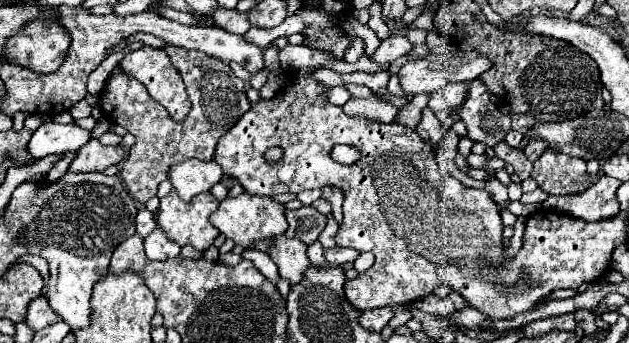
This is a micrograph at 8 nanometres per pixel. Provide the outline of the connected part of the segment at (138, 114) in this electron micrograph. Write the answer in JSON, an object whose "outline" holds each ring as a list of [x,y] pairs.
{"outline":[[[171,45],[165,47],[165,53],[171,57],[175,69],[185,81],[185,89],[193,105],[183,123],[175,123],[159,107],[159,103],[151,99],[143,83],[127,77],[117,69],[109,75],[103,91],[105,117],[109,119],[111,115],[115,123],[123,125],[137,139],[123,165],[123,183],[129,189],[131,197],[139,203],[147,203],[151,197],[155,197],[157,185],[167,179],[167,169],[173,163],[181,163],[193,157],[201,161],[211,161],[219,137],[225,135],[251,107],[245,97],[243,81],[235,77],[235,73],[219,59],[211,59],[205,53],[185,51]]]}

